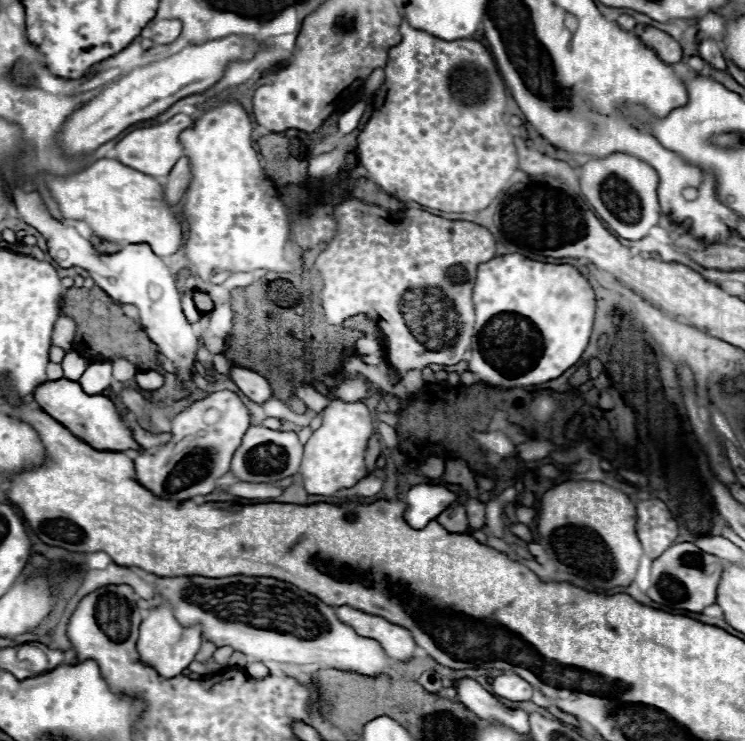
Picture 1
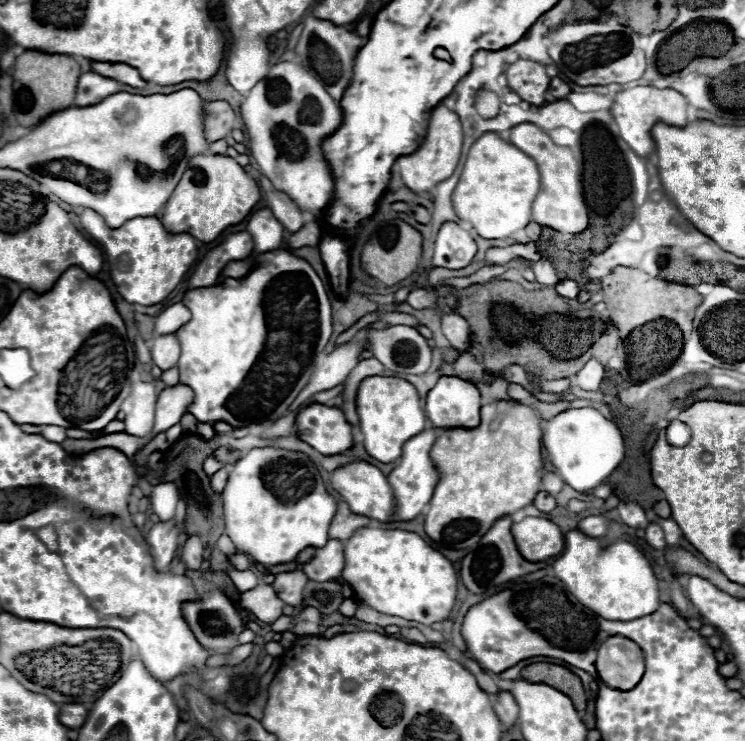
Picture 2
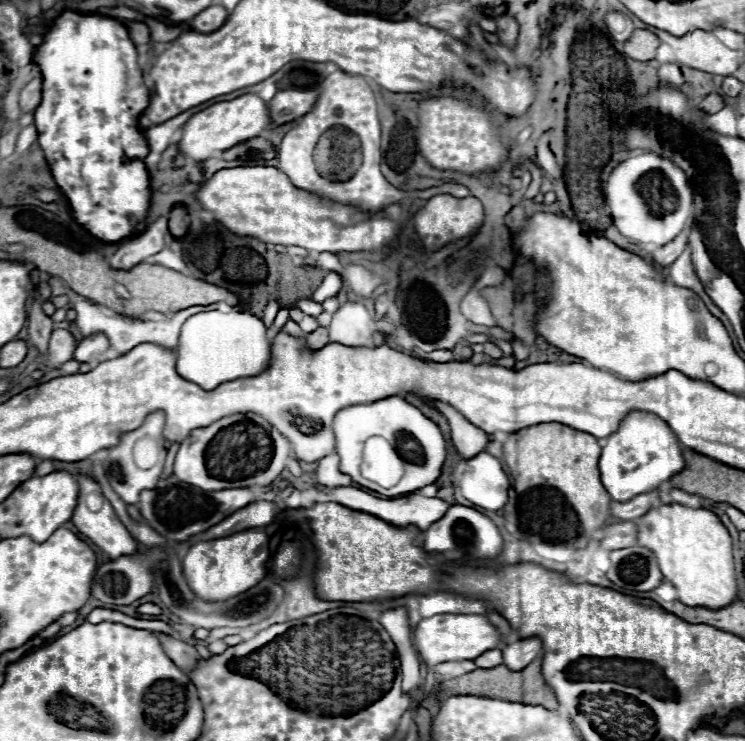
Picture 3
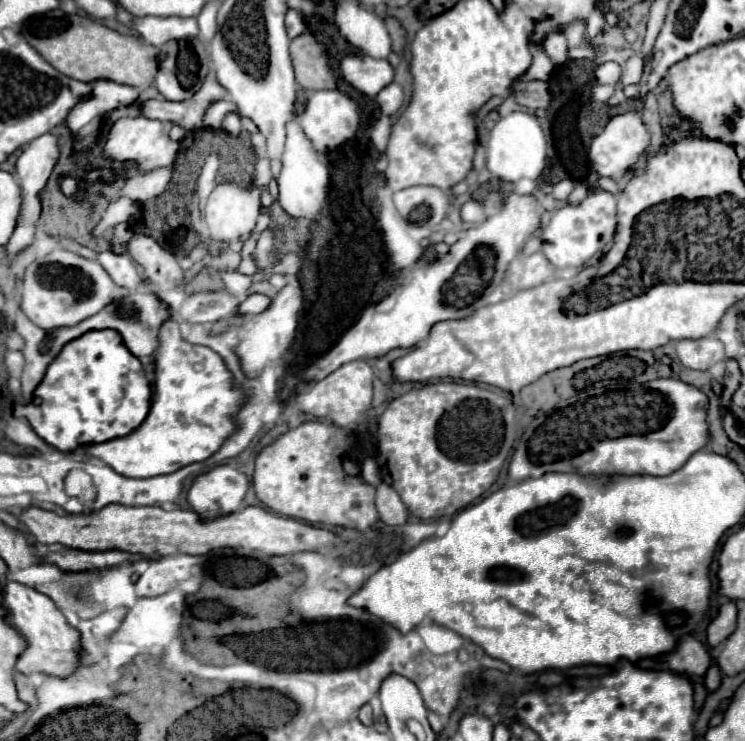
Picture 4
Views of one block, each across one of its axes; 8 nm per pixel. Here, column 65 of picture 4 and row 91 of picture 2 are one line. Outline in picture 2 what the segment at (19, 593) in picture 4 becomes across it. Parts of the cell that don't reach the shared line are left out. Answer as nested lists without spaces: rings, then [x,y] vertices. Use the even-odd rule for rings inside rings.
[[[634,86],[634,88],[626,88],[626,90],[618,90],[614,104],[612,104],[612,118],[618,126],[618,132],[622,136],[622,140],[626,140],[626,144],[638,154],[638,156],[648,156],[654,150],[654,140],[650,136],[650,128],[654,126],[654,122],[664,120],[666,124],[674,124],[674,126],[684,126],[686,120],[686,98],[672,90],[672,88],[652,88],[652,86]]]

